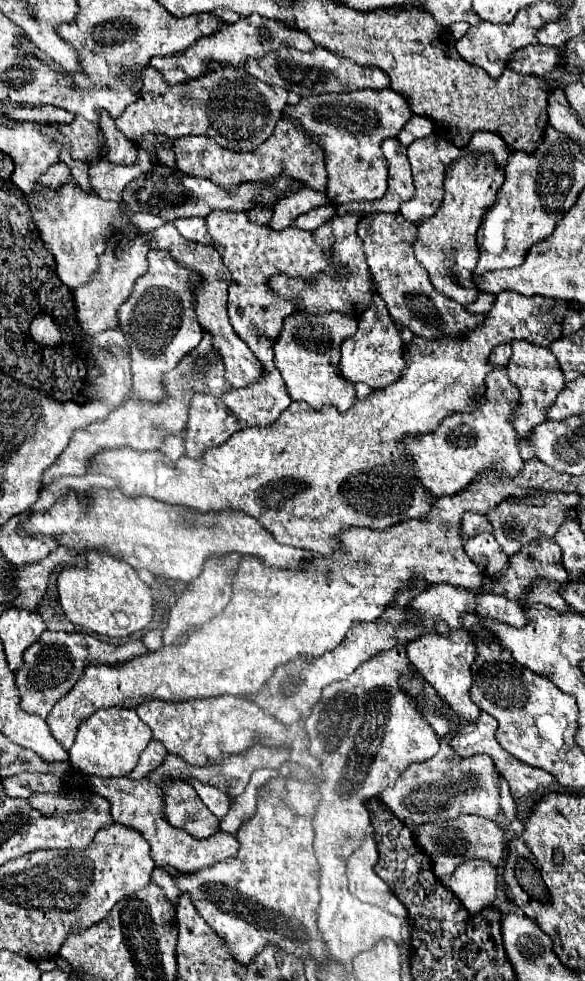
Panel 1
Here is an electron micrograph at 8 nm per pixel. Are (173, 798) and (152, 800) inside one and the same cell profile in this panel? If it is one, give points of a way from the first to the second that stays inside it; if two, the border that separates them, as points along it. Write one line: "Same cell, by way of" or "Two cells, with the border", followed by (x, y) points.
Two cells, with the border (161, 785), (164, 818), (168, 820), (168, 824), (171, 824), (174, 828), (185, 830), (189, 835)

